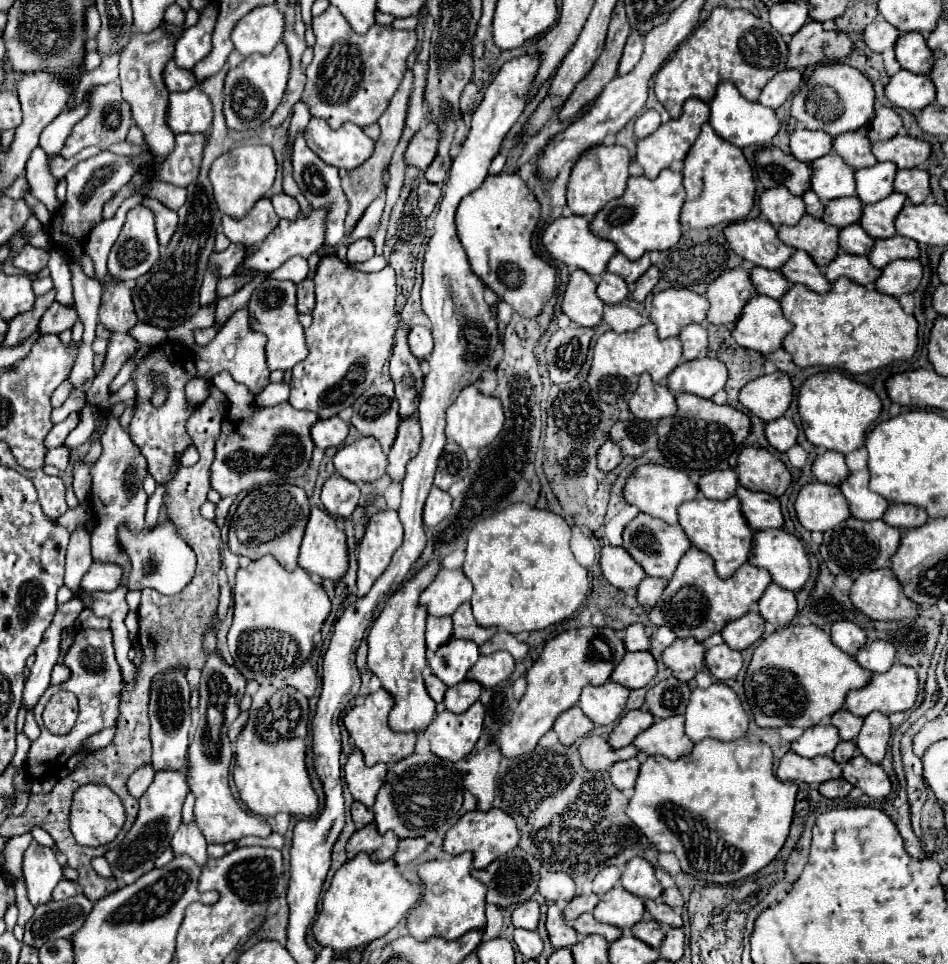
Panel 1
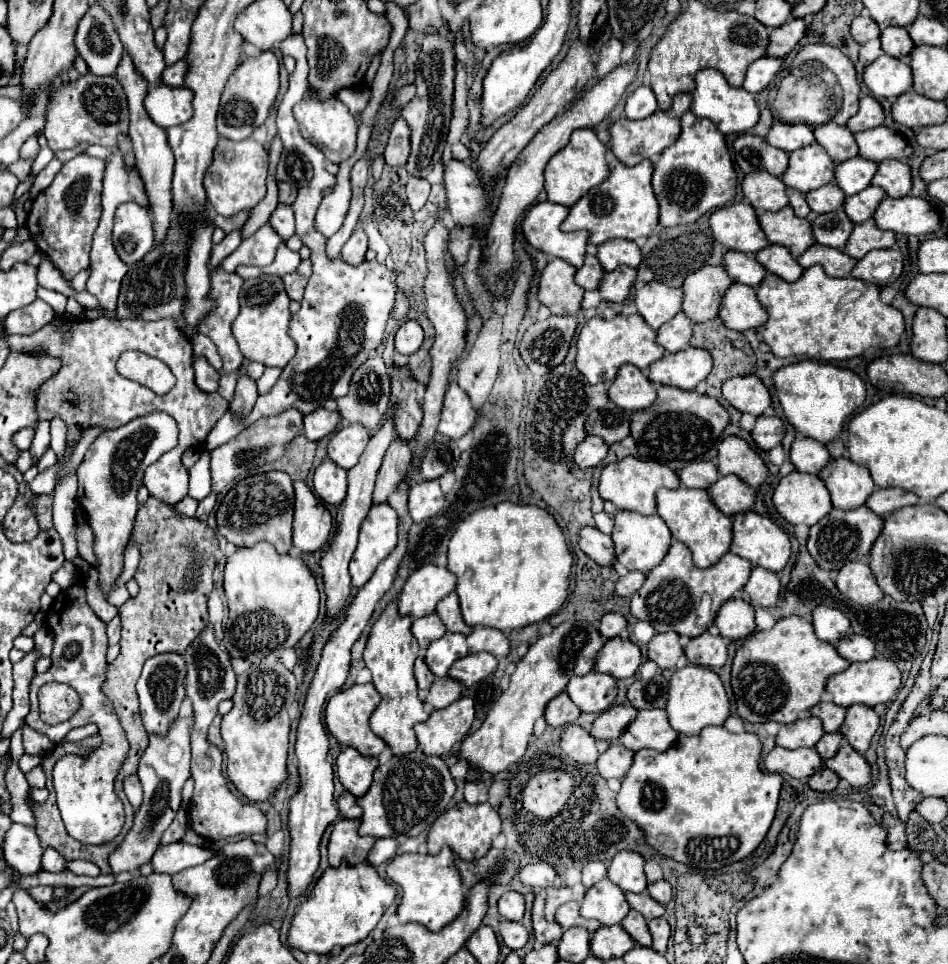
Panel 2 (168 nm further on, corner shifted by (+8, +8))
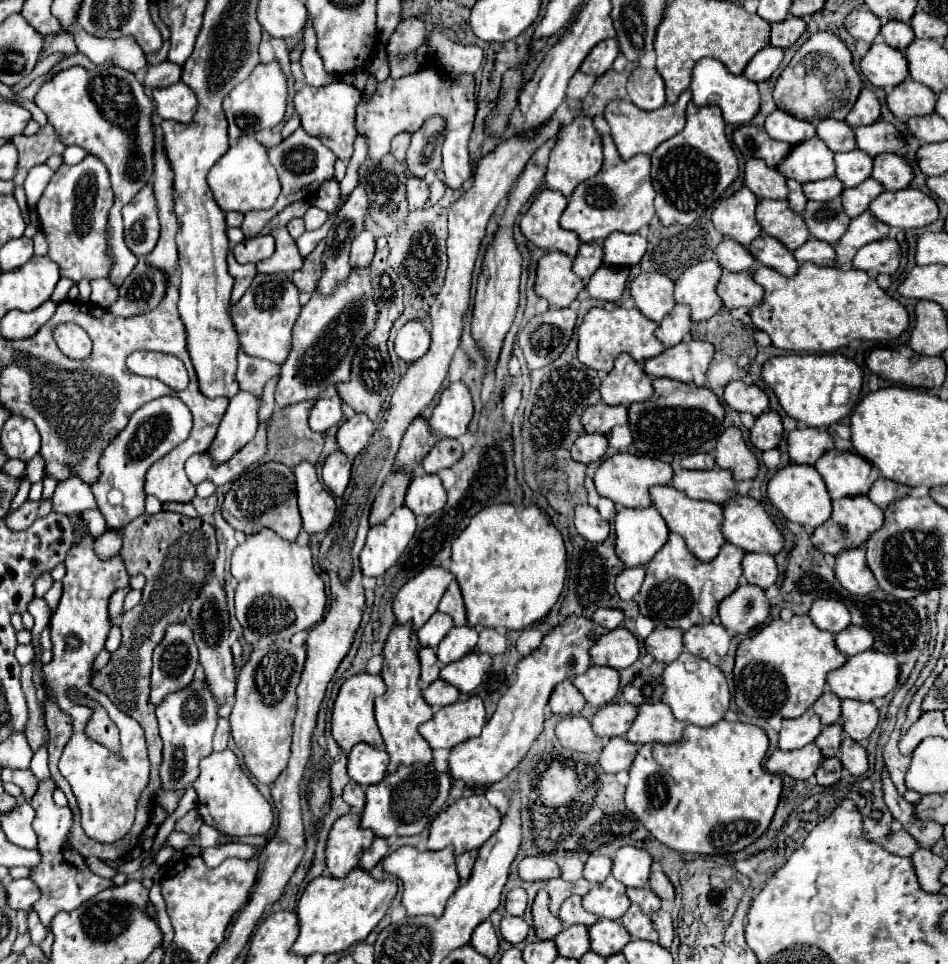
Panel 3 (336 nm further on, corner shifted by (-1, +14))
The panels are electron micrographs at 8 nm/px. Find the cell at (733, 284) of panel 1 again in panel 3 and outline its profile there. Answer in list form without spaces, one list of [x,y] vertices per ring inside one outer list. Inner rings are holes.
[[[705,260],[685,270],[677,280],[675,300],[677,304],[687,304],[691,308],[693,322],[709,320],[723,308],[723,302],[717,294],[721,274],[723,270],[717,260]]]

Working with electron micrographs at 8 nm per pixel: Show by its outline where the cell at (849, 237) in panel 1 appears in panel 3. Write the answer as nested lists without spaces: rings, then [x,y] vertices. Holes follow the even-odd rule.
[[[835,198],[831,202],[807,202],[803,218],[809,226],[811,236],[829,244],[839,242],[851,222],[851,218],[843,210],[841,198]]]

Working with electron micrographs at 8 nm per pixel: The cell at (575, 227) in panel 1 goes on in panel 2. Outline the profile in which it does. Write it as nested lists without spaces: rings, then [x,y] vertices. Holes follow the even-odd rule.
[[[538,202],[534,204],[524,220],[522,220],[522,234],[526,238],[526,242],[544,252],[544,254],[550,254],[550,256],[556,256],[556,258],[562,258],[566,260],[568,264],[580,268],[580,264],[584,264],[584,256],[586,256],[586,244],[588,244],[588,232],[562,232],[560,230],[560,224],[564,222],[568,214],[568,208],[560,206],[560,204],[554,204],[554,202]]]

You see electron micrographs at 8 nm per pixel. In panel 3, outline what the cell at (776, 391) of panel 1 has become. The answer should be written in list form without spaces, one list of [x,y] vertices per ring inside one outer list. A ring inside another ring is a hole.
[[[735,380],[735,382],[729,382],[727,388],[725,388],[725,402],[737,410],[737,412],[751,412],[753,416],[759,416],[763,414],[767,408],[769,408],[769,396],[765,394],[765,390],[761,390],[757,384],[749,382],[745,384],[743,380]]]

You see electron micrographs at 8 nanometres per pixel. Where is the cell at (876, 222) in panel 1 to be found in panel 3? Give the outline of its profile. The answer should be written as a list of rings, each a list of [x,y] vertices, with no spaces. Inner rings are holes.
[[[867,178],[857,188],[843,190],[843,194],[841,194],[843,208],[851,218],[857,218],[859,214],[863,214],[869,208],[869,202],[873,202],[873,198],[877,198],[881,192],[883,192],[883,186],[877,180]]]

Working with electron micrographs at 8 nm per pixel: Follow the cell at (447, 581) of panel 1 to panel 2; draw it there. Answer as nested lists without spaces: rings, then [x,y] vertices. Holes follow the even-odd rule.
[[[424,566],[418,568],[404,584],[398,596],[398,614],[422,618],[434,612],[438,600],[452,592],[456,586],[456,576],[442,566]]]

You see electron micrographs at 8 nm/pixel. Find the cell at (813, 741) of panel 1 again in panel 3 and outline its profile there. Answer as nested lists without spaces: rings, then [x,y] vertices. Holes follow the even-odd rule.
[[[805,712],[795,720],[783,720],[783,728],[779,732],[779,748],[781,750],[803,748],[805,744],[811,744],[821,734],[821,730],[823,730],[821,720],[813,712]]]

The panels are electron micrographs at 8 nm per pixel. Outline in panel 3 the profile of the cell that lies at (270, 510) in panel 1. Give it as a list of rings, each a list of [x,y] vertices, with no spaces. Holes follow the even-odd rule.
[[[267,462],[257,466],[255,470],[247,470],[241,478],[237,478],[227,492],[221,510],[223,518],[239,532],[247,536],[259,532],[261,528],[275,530],[281,538],[293,542],[301,532],[301,516],[297,508],[297,492],[295,492],[295,474],[291,468],[281,466],[279,462]]]

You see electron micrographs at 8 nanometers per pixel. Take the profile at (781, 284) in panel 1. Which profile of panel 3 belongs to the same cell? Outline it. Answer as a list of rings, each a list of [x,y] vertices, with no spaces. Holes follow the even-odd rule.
[[[725,238],[715,248],[715,254],[717,262],[729,272],[751,272],[755,266],[755,258],[749,254],[749,250],[731,238]]]

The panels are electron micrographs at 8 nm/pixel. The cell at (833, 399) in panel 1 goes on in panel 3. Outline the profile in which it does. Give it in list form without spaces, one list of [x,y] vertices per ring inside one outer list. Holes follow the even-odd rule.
[[[785,354],[765,362],[761,374],[791,418],[819,430],[827,430],[849,416],[863,386],[863,370],[843,354]]]

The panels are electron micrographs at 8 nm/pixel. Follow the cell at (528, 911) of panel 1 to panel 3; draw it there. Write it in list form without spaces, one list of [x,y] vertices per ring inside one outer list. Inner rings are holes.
[[[515,888],[507,894],[507,900],[505,900],[505,908],[509,914],[513,916],[523,916],[525,908],[527,908],[527,892],[523,888]]]

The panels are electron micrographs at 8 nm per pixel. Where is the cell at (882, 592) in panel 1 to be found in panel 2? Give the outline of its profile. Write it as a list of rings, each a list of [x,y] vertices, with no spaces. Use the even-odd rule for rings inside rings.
[[[862,560],[846,562],[834,578],[836,588],[842,596],[856,604],[876,604],[884,594],[880,592],[880,586],[876,584],[876,578],[872,576],[870,568]]]

